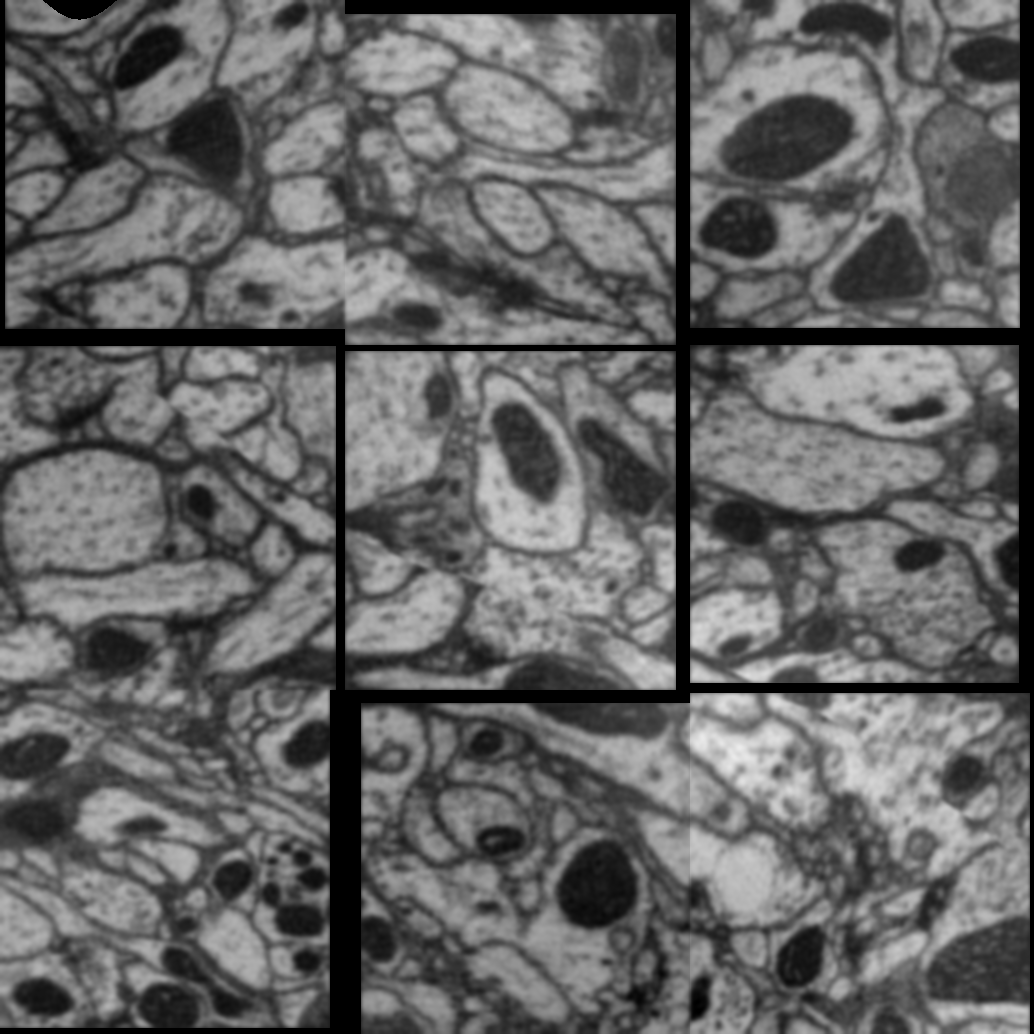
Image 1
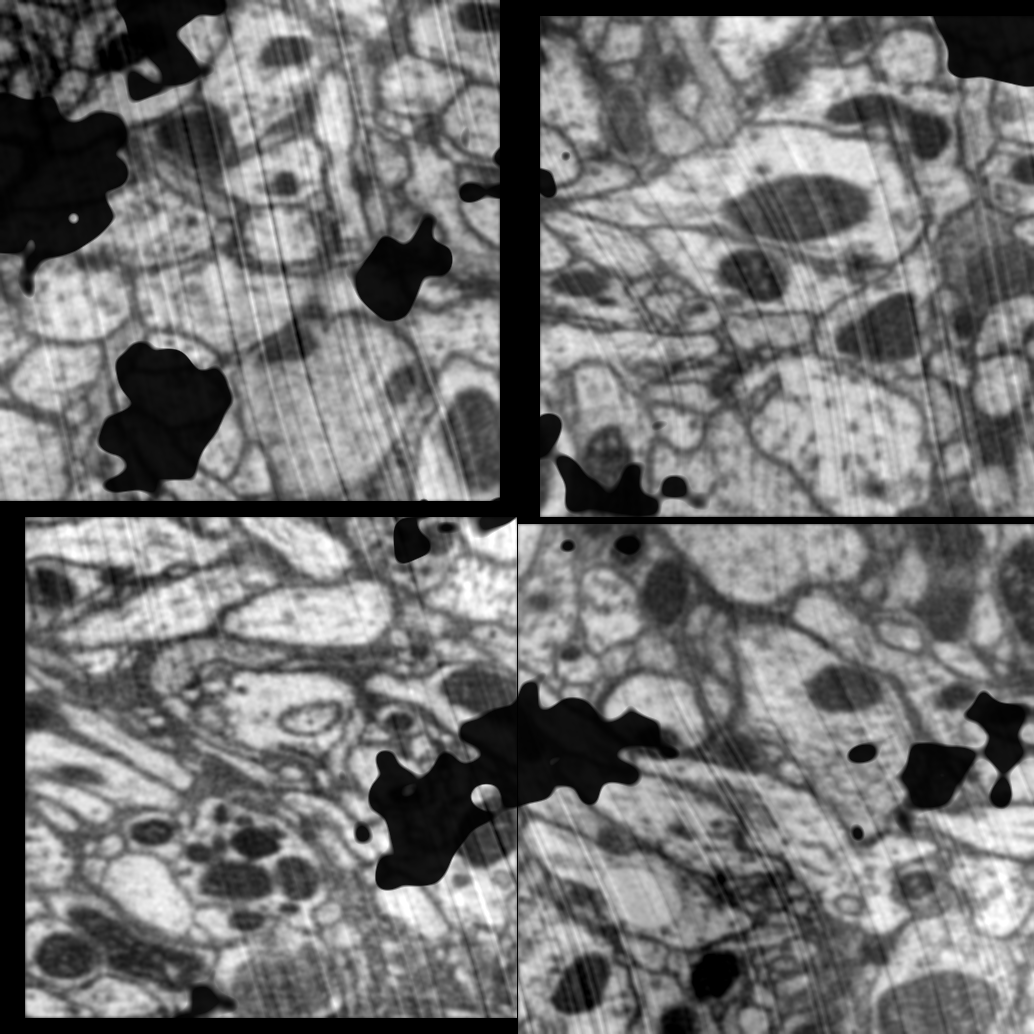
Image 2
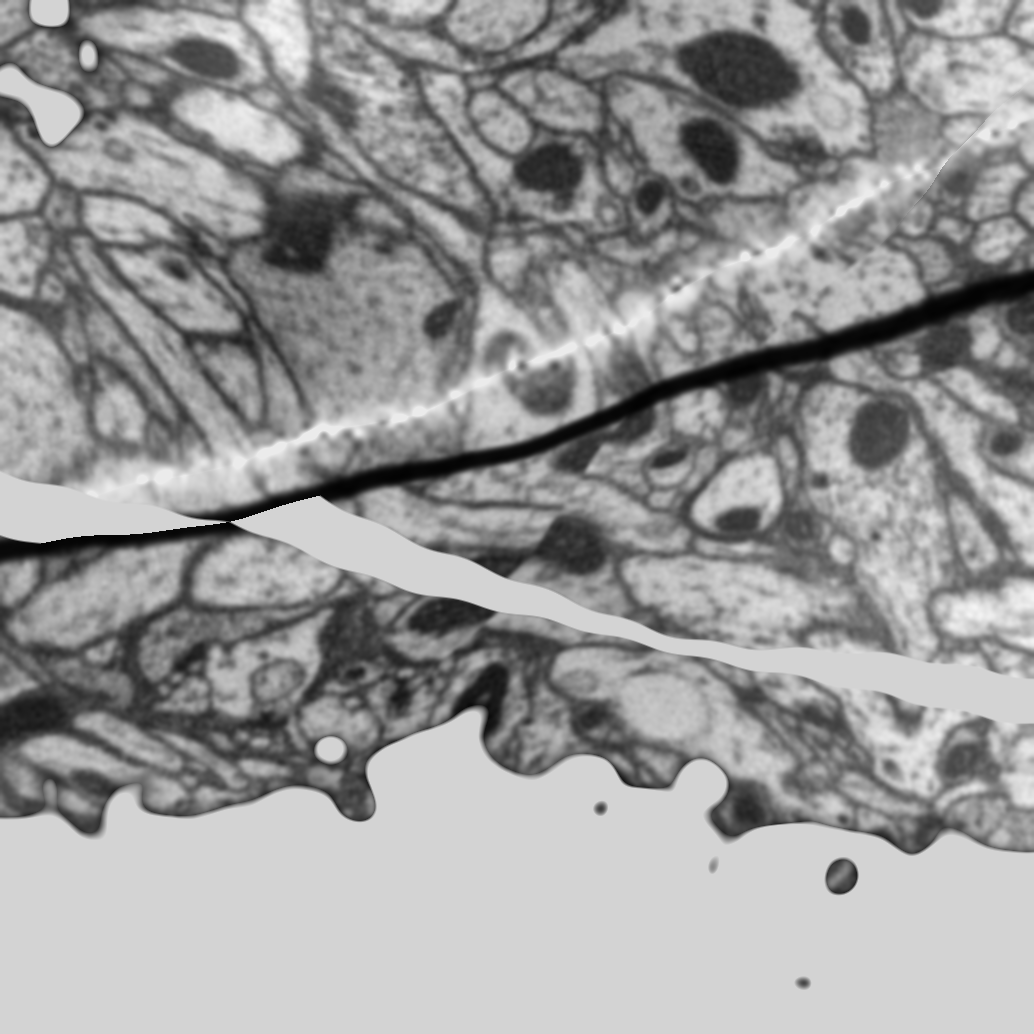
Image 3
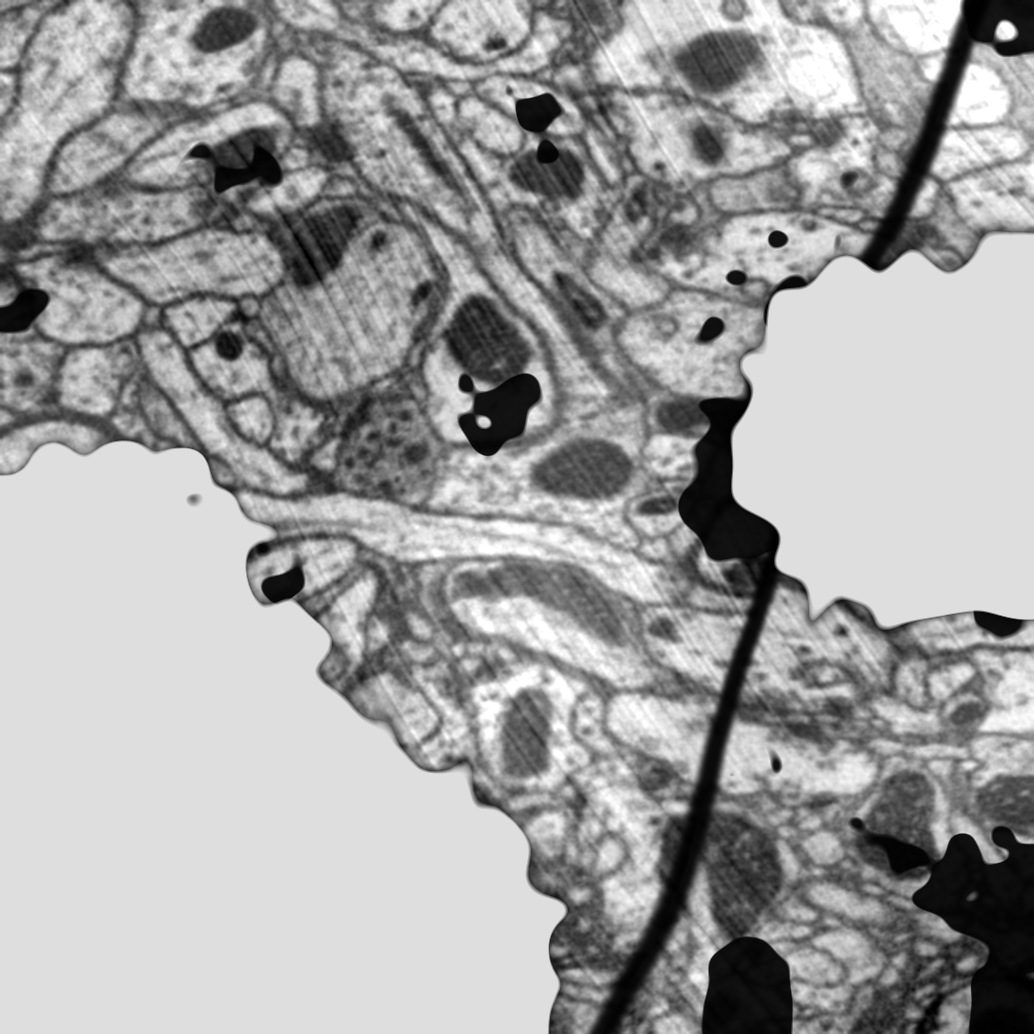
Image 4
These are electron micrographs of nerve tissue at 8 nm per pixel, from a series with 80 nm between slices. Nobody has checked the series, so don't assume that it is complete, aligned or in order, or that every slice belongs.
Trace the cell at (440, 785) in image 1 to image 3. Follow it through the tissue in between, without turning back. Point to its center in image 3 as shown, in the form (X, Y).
(322, 777)

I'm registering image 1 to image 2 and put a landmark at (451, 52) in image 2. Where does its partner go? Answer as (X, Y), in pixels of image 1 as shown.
(442, 24)

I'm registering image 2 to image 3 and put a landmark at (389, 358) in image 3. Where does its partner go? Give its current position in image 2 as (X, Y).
(356, 414)

